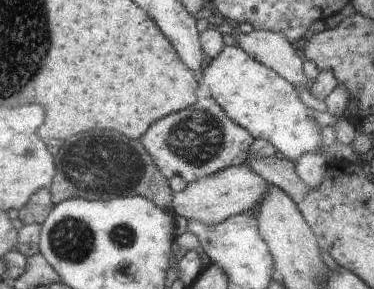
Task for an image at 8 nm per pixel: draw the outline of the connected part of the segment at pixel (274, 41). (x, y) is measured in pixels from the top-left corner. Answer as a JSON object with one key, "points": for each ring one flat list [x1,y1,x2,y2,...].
{"points":[[240,30,233,33,237,46,251,54,263,65,274,69,281,77,286,78,293,85,301,85,309,90,312,81,307,79,301,68,302,61,296,49,291,47,285,35,274,31,257,31,242,33]]}

